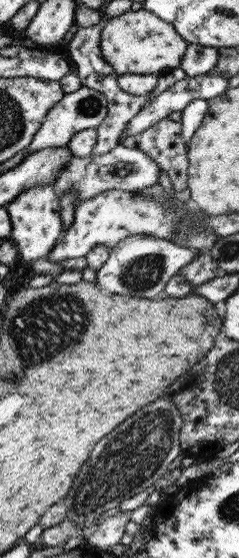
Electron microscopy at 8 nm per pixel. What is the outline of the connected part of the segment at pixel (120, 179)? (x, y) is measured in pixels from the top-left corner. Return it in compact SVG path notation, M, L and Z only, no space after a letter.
M118 145L106 155L98 157L86 156L84 158L73 156L70 163L60 171L54 183L58 193L74 194L76 196L76 207L86 199L94 198L108 190L120 190L123 192L142 191L146 187L159 185L160 183L160 164L152 157L137 149Z

